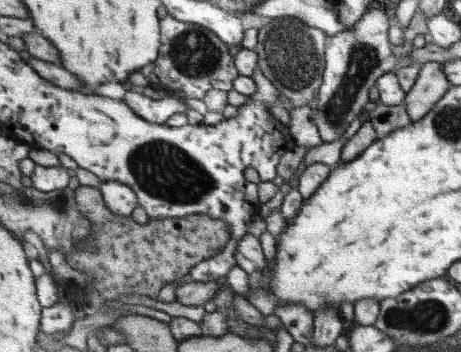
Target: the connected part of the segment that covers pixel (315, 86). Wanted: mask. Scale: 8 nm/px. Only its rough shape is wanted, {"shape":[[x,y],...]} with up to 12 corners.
{"shape":[[299,20],[267,22],[258,67],[293,106],[318,99],[327,34]]}

